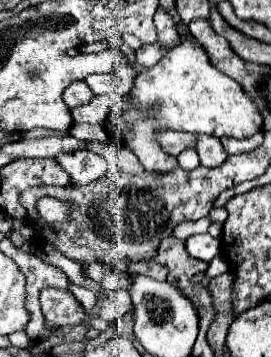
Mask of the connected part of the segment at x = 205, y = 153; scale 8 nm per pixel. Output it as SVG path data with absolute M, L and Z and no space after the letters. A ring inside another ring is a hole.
M197 135L197 153L201 157L201 165L217 167L227 159L227 153L221 151L221 141L213 135Z

